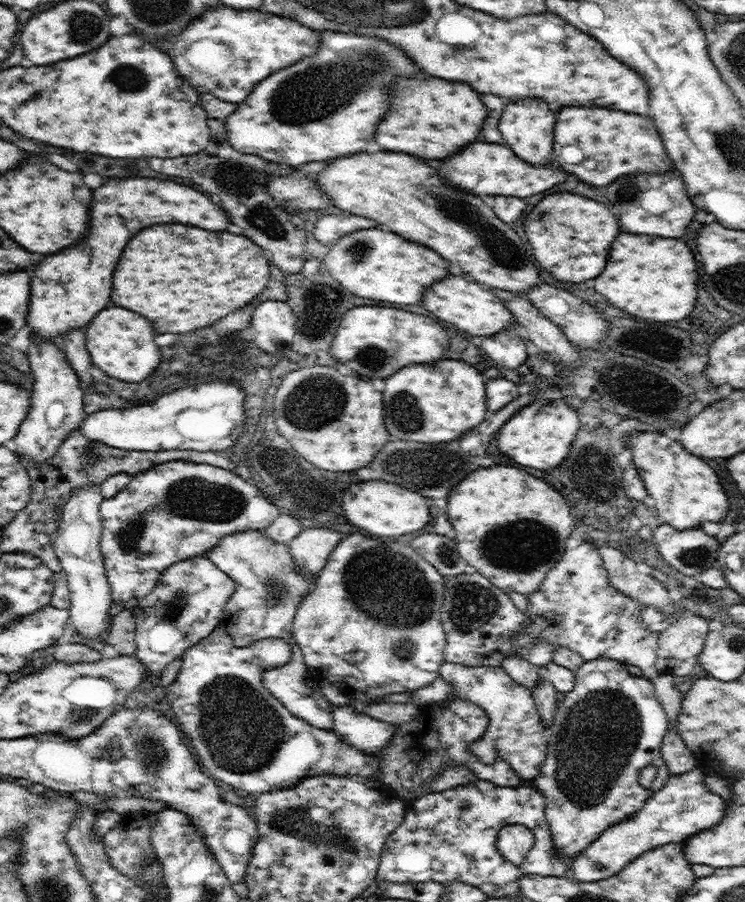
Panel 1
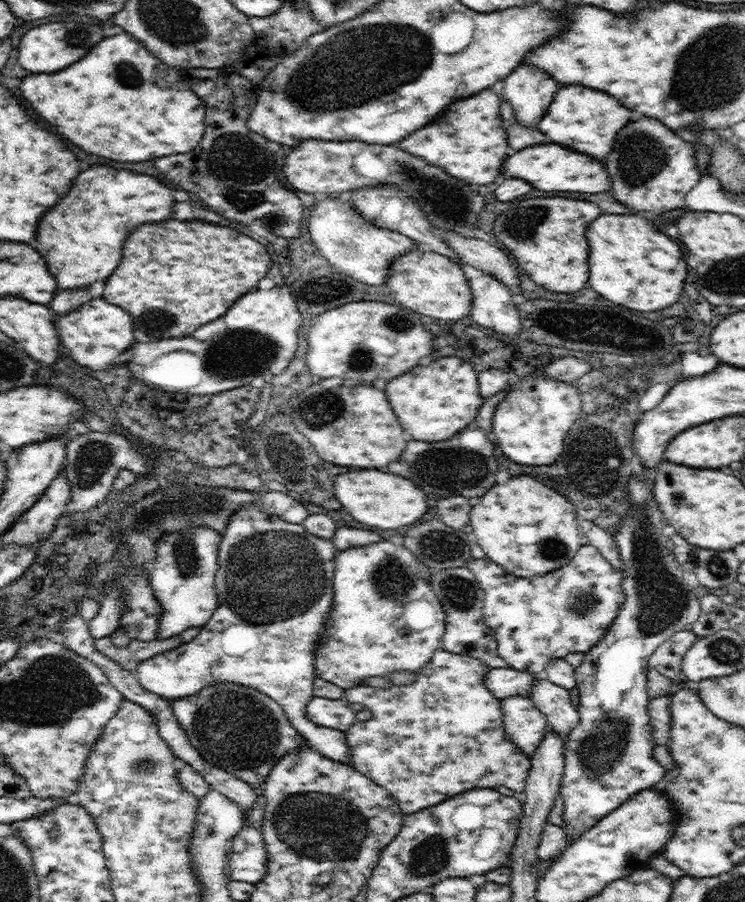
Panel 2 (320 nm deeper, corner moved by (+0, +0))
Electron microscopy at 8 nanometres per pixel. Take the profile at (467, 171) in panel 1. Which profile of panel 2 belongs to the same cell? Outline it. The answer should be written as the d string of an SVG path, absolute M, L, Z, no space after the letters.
M540 144L532 148L524 148L504 162L506 176L524 178L526 182L534 184L538 190L546 192L586 192L586 194L598 194L610 190L610 176L606 172L606 164L598 162L590 156L584 156L582 152L574 152L570 148L562 148L560 144Z

